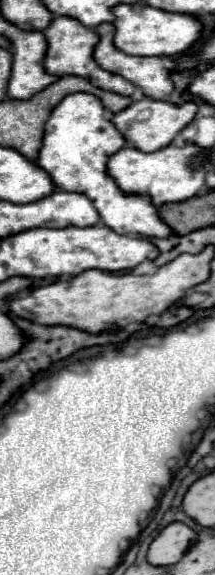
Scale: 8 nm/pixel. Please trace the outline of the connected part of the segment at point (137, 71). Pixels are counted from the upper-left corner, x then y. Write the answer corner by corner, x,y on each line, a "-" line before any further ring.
103,23
95,27
95,31
99,33
101,39
95,47
93,57
103,69
117,73
127,81
131,81
133,85
141,87
147,97
167,99
171,95
173,81
161,57
133,57
119,51
113,43
113,37
115,37
113,23

